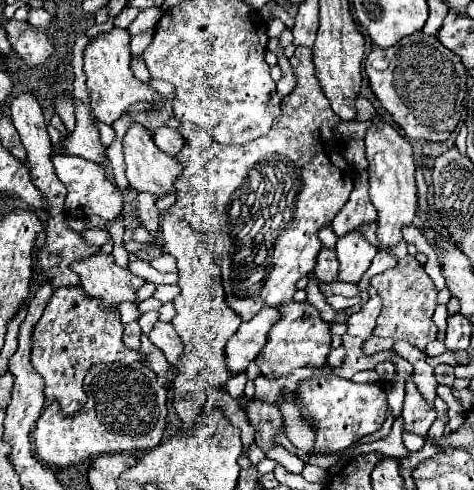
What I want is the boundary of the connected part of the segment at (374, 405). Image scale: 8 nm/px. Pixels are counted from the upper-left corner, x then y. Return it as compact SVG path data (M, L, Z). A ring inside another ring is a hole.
M335 375L311 377L299 385L295 395L303 403L303 419L313 419L317 423L315 455L347 449L359 437L381 429L387 417L387 391L383 383L359 385Z

